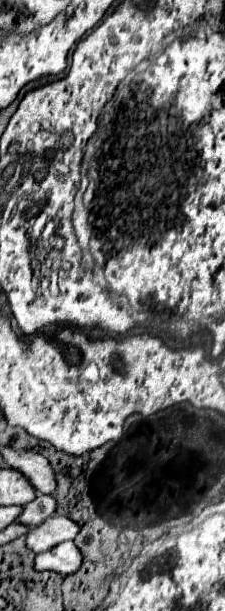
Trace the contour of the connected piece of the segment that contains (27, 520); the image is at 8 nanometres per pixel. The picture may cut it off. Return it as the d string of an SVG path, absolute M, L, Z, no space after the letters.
M37 495L31 503L23 507L17 521L30 529L35 528L41 521L45 521L45 517L51 517L55 513L55 507L57 505L55 499L51 499L51 495Z

